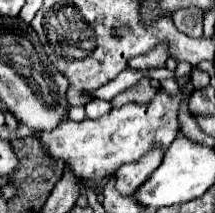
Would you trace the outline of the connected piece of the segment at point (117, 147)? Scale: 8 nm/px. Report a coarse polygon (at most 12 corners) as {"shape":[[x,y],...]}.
{"shape":[[160,89],[148,103],[100,119],[64,121],[40,135],[76,177],[100,183],[180,131],[180,103]]}

